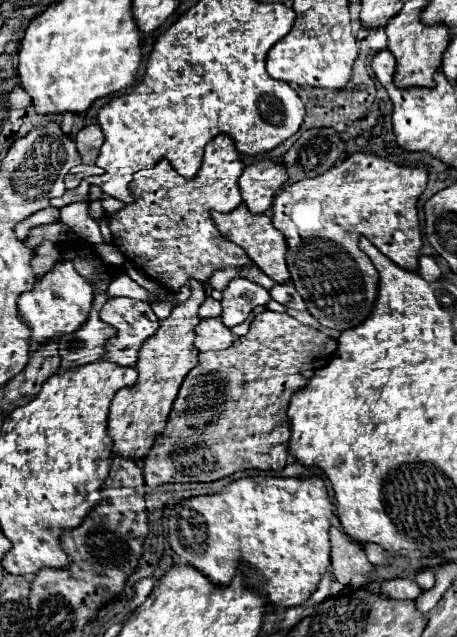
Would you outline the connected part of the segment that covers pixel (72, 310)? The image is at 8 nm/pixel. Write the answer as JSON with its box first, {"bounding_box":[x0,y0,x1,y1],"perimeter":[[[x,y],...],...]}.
{"bounding_box":[18,262,94,350],"perimeter":[[[58,262],[52,272],[48,272],[42,280],[34,284],[30,292],[24,292],[18,298],[18,314],[30,326],[30,344],[36,350],[40,344],[46,344],[52,338],[60,338],[72,334],[84,326],[90,316],[94,302],[94,288],[92,284],[82,278],[70,262]]]}

